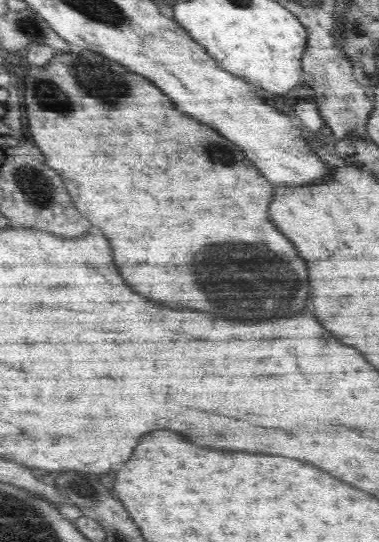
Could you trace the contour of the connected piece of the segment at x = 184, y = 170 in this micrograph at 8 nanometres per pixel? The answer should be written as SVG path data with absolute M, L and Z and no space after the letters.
M76 48L69 53L59 52L59 55L50 61L45 69L31 67L25 76L27 76L25 79L26 117L29 119L29 129L35 145L45 155L46 164L51 169L63 171L61 177L75 181L79 185L85 185L85 191L71 191L71 195L75 197L72 201L73 205L111 241L115 265L119 267L119 273L127 282L126 284L133 287L134 292L151 301L163 302L163 305L183 305L183 309L197 309L197 305L201 305L201 309L207 313L215 313L219 317L239 317L239 321L263 321L263 317L279 317L279 313L299 313L299 309L307 307L309 291L311 291L309 277L307 277L307 263L299 257L299 253L295 253L295 247L291 245L291 241L287 241L287 237L283 237L279 233L279 228L270 217L267 217L267 205L271 203L273 185L257 171L252 161L247 161L243 157L244 153L241 153L237 145L221 137L211 127L177 111L171 99L163 95L163 91L146 77L131 73L120 63L108 60L103 54L95 53L90 49Z

